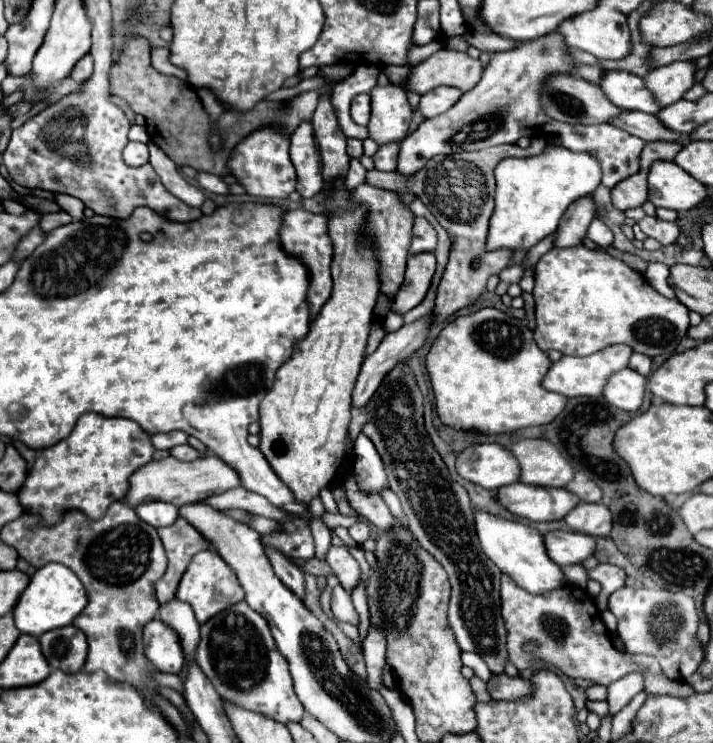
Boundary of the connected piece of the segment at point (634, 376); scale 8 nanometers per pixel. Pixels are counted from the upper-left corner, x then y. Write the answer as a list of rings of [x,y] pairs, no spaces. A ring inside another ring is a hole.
[[[626,367],[610,377],[606,389],[602,391],[602,397],[606,397],[610,405],[622,411],[638,411],[644,397],[644,383],[646,377]]]

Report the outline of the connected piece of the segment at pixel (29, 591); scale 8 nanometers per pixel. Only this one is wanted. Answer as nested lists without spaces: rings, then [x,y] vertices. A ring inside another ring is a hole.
[[[48,563],[32,575],[30,585],[24,589],[18,605],[14,607],[14,623],[22,633],[40,637],[50,629],[70,625],[74,617],[86,607],[86,603],[86,591],[76,573],[62,563]]]

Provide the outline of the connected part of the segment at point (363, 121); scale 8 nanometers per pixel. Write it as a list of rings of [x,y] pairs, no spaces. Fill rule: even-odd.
[[[360,93],[358,97],[354,97],[350,115],[358,125],[368,125],[368,119],[370,119],[370,95],[368,93]]]

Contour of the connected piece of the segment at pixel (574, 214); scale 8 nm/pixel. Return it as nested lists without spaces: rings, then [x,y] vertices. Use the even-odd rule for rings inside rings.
[[[586,195],[570,205],[562,215],[562,221],[556,229],[556,247],[574,247],[580,245],[590,221],[596,217],[596,199]]]

